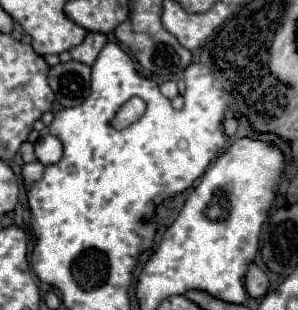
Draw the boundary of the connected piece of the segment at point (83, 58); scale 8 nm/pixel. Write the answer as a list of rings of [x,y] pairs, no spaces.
[[[88,33],[86,39],[78,47],[70,49],[70,55],[72,55],[74,61],[80,61],[80,63],[90,67],[96,61],[96,57],[98,57],[100,49],[104,47],[104,43],[106,43],[106,35],[102,35],[102,33]]]

